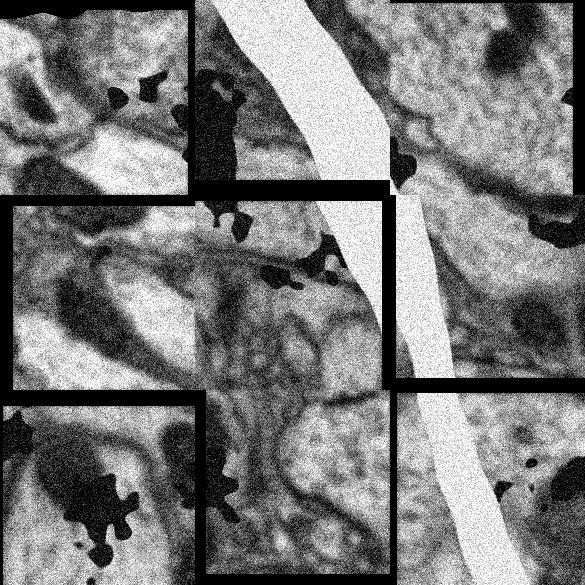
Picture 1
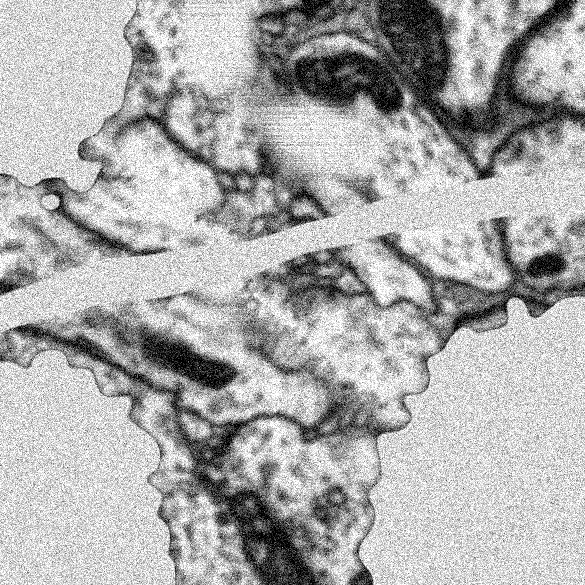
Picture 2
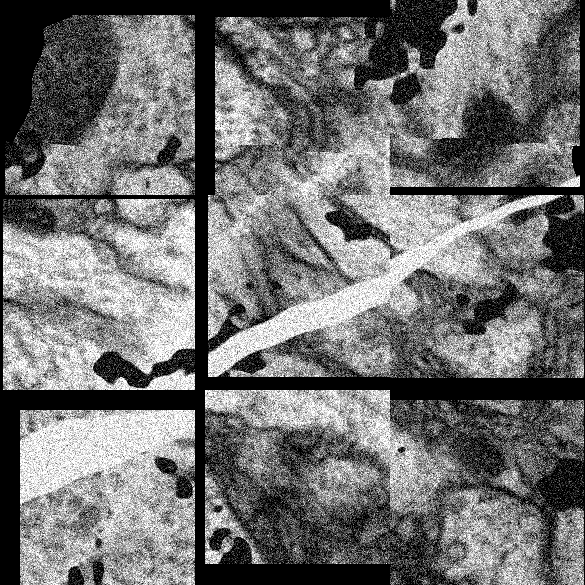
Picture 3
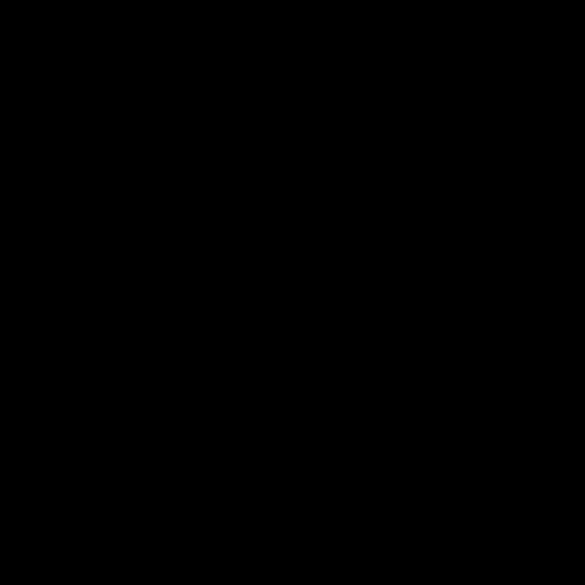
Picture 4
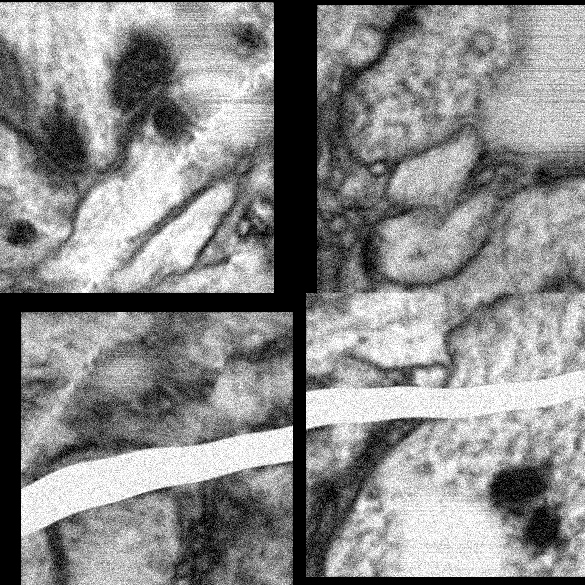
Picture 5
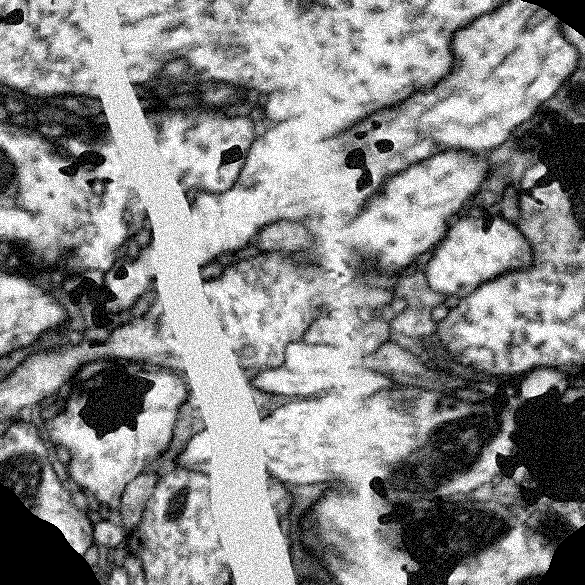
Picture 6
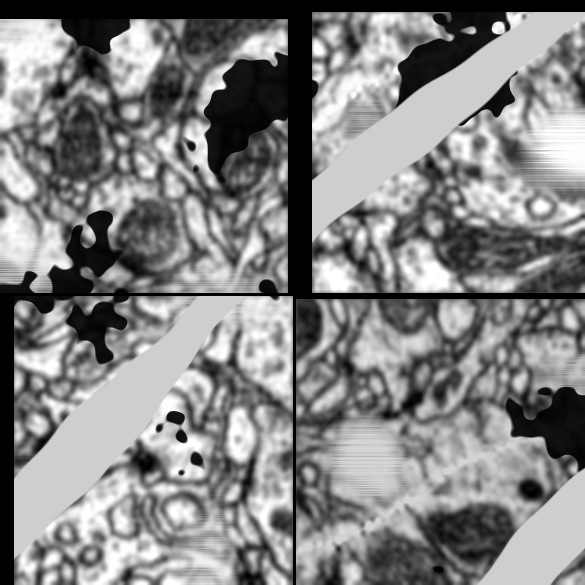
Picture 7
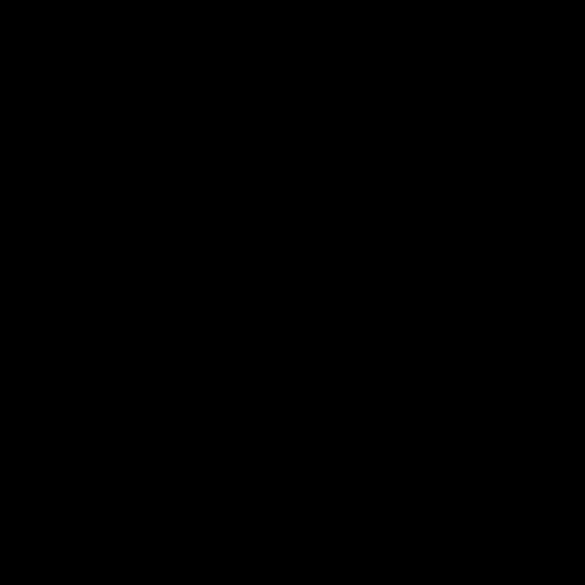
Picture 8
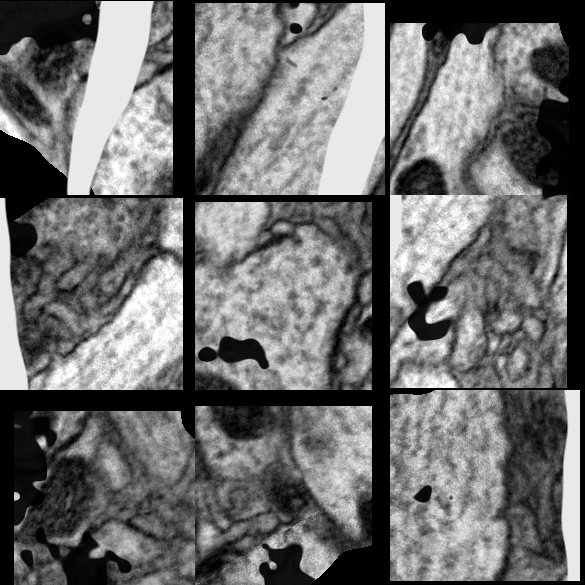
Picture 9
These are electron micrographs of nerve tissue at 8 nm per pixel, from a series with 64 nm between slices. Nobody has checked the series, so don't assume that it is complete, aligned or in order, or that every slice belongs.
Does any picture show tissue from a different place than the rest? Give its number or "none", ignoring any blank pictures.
7

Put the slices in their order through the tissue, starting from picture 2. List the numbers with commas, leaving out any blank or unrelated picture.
2, 6, 5, 3, 9, 1

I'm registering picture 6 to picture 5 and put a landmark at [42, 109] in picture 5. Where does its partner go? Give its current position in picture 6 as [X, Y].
[317, 559]

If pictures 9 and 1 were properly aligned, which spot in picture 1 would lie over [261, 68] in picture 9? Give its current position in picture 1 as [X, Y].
[458, 156]

